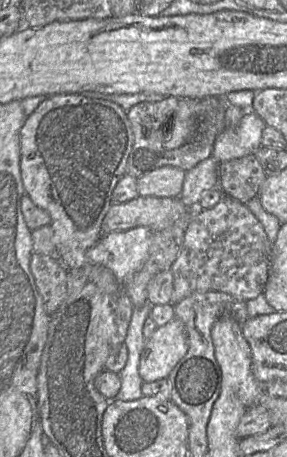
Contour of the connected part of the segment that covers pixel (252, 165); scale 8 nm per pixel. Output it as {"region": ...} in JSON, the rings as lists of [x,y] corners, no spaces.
{"region":[[[254,154],[221,163],[218,177],[223,194],[245,204],[258,197],[267,178]]]}

